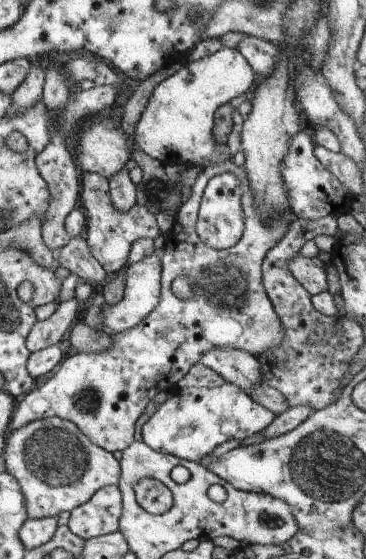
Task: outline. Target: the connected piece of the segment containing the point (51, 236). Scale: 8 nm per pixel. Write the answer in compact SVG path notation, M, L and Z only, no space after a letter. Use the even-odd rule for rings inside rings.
M58 126L53 128L53 142L45 148L36 159L37 169L40 170L42 179L48 184L51 193L51 203L47 215L44 216L44 224L41 224L41 234L44 243L50 250L59 250L70 243L71 237L66 232L66 218L74 211L78 195L81 195L82 172L70 155L64 142L64 134Z

